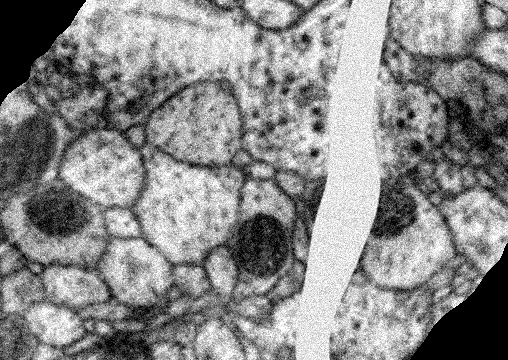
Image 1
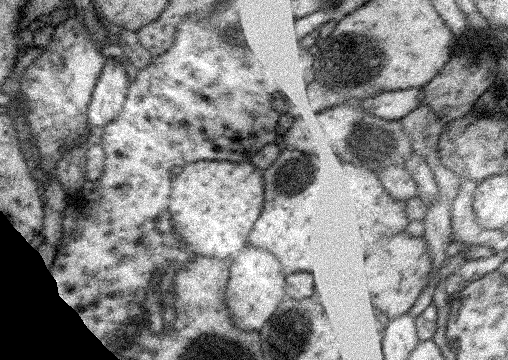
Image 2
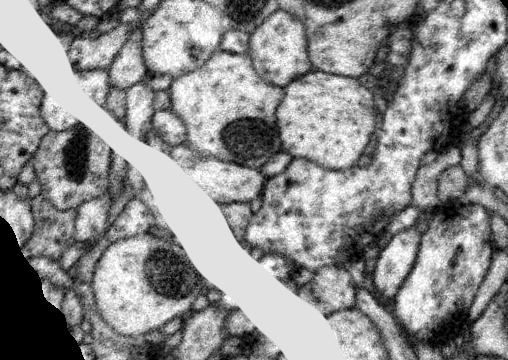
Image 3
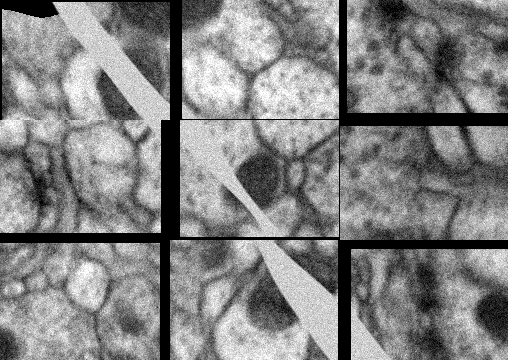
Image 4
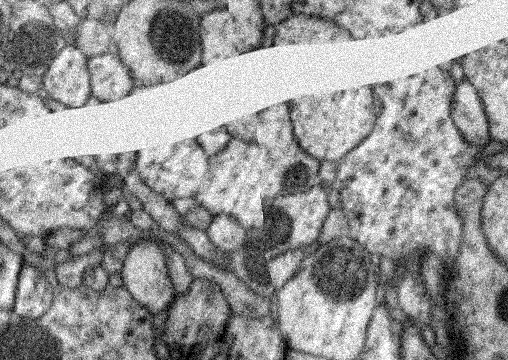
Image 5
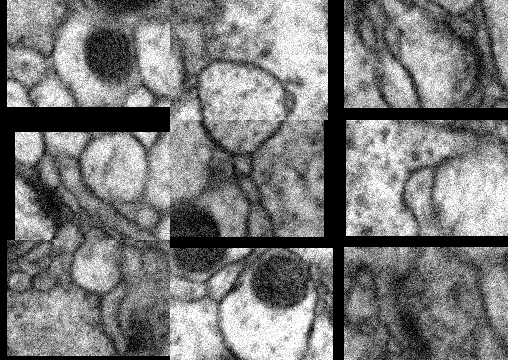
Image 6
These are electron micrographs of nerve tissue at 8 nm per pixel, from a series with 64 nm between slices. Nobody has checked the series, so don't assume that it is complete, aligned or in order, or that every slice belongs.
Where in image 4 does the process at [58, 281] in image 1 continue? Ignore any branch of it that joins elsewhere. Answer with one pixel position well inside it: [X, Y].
[47, 126]

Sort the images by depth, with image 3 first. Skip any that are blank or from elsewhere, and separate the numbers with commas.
3, 4, 2, 5, 6, 1

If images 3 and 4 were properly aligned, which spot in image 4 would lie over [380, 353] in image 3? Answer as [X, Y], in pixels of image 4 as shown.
[507, 213]

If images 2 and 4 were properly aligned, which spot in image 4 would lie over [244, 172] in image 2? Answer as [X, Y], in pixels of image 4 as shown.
[300, 146]

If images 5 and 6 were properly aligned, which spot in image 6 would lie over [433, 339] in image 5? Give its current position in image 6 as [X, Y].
[388, 335]

